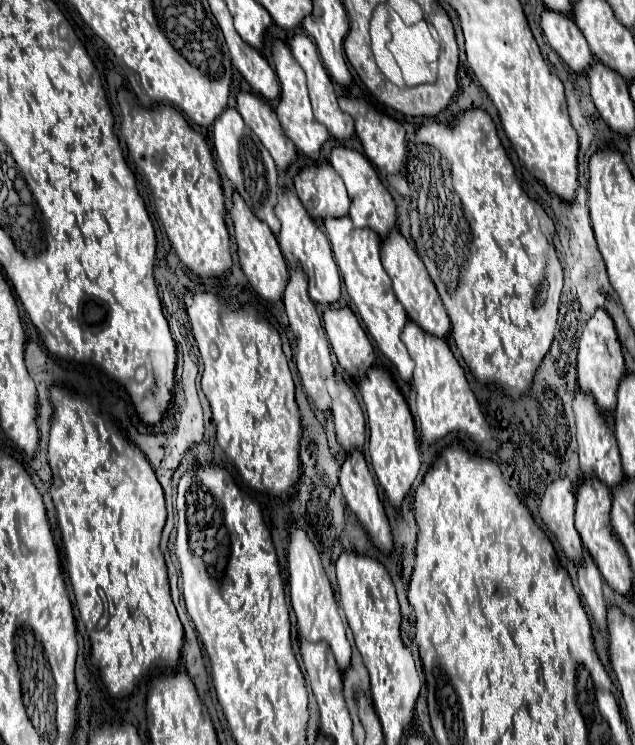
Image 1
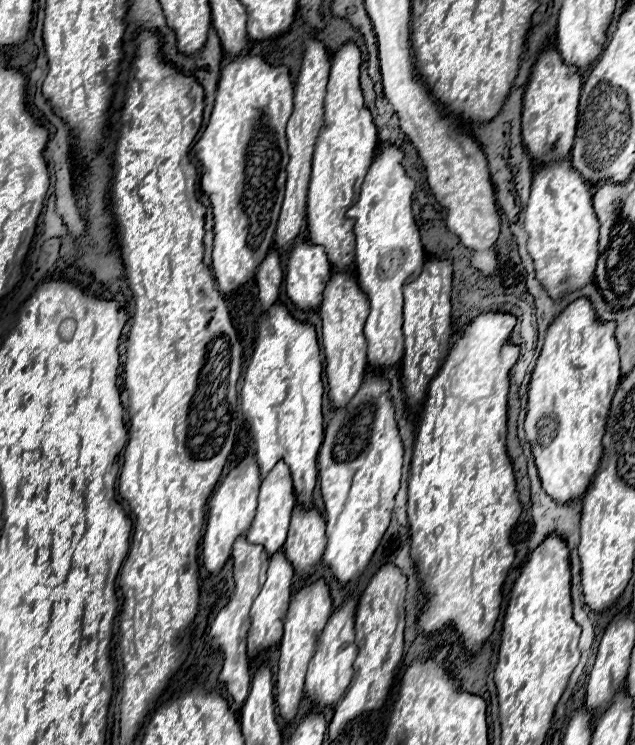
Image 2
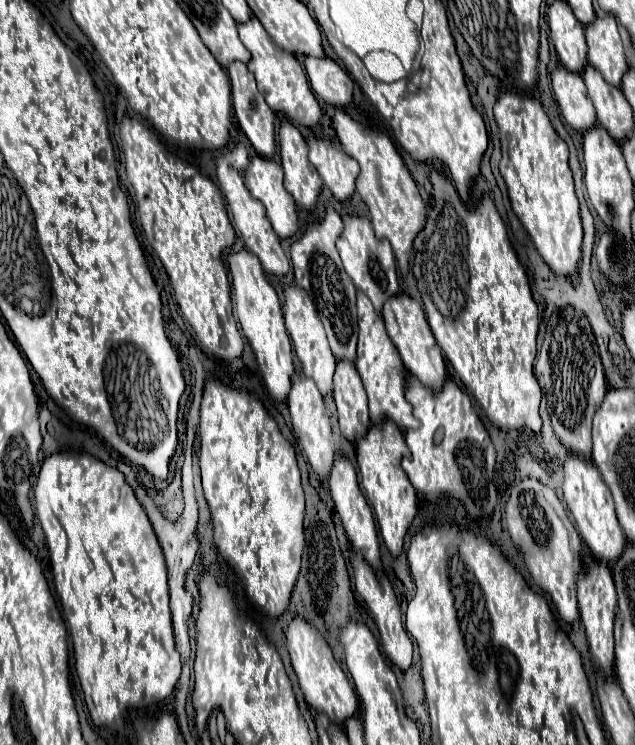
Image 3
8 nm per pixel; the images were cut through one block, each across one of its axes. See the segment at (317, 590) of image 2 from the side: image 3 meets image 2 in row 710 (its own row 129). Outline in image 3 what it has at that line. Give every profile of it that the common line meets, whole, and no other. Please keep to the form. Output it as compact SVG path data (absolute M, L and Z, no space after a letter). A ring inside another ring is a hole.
M284 120L278 130L278 142L284 168L284 188L300 208L312 210L322 188L322 178L308 160L308 146L302 134L288 120Z

